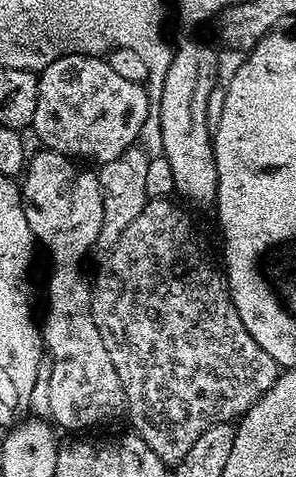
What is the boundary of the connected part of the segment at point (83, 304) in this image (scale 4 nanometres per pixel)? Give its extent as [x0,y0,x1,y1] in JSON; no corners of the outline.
[23,150,125,432]

